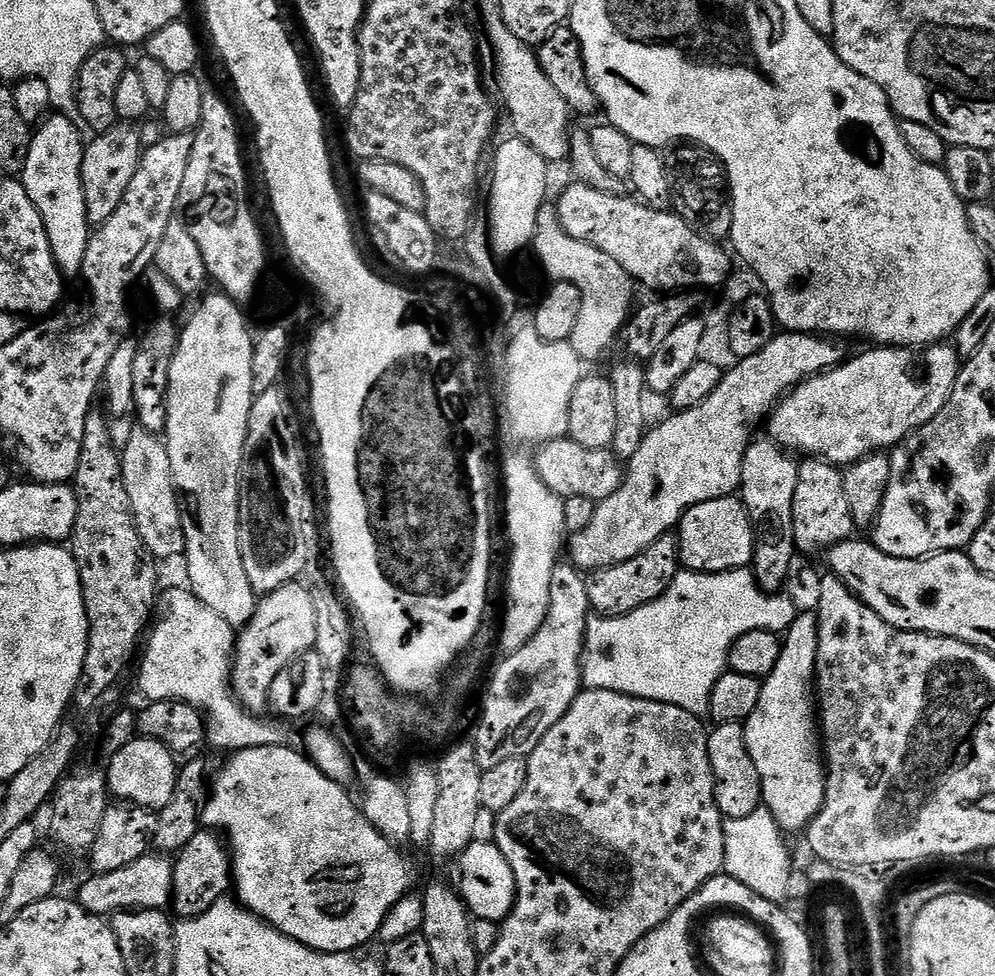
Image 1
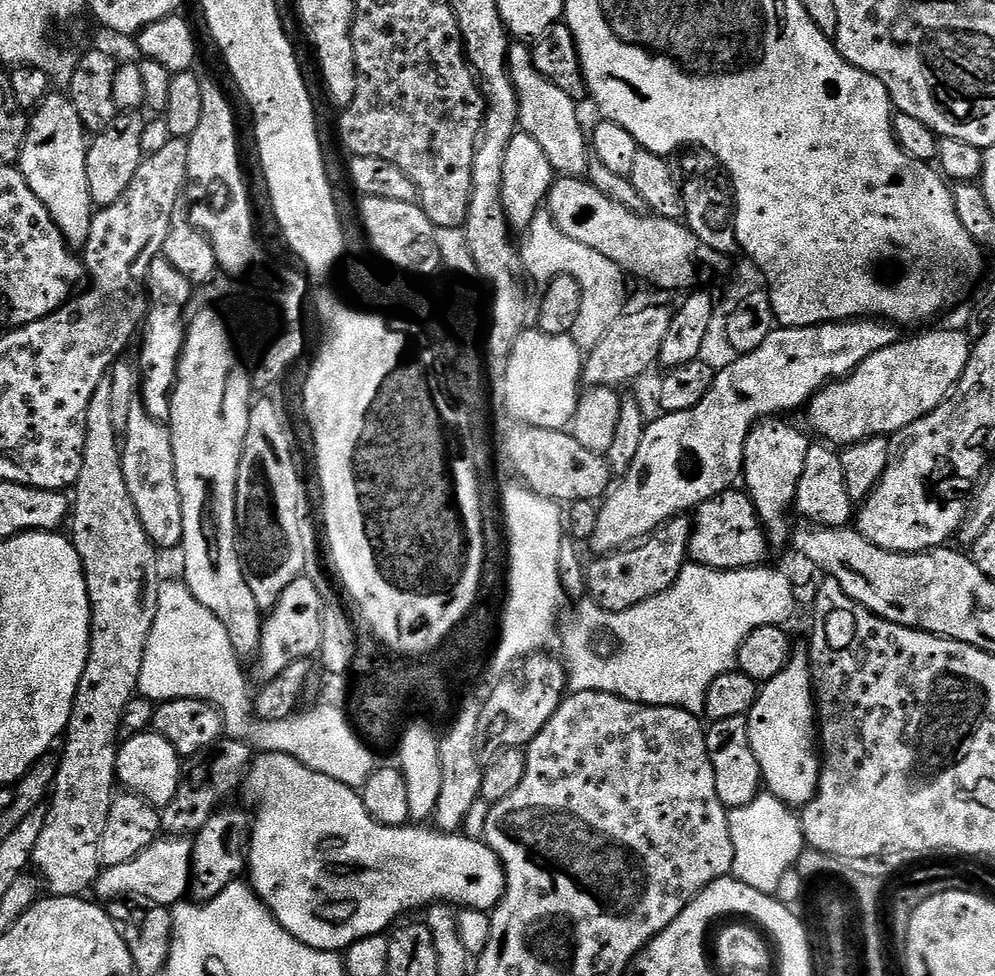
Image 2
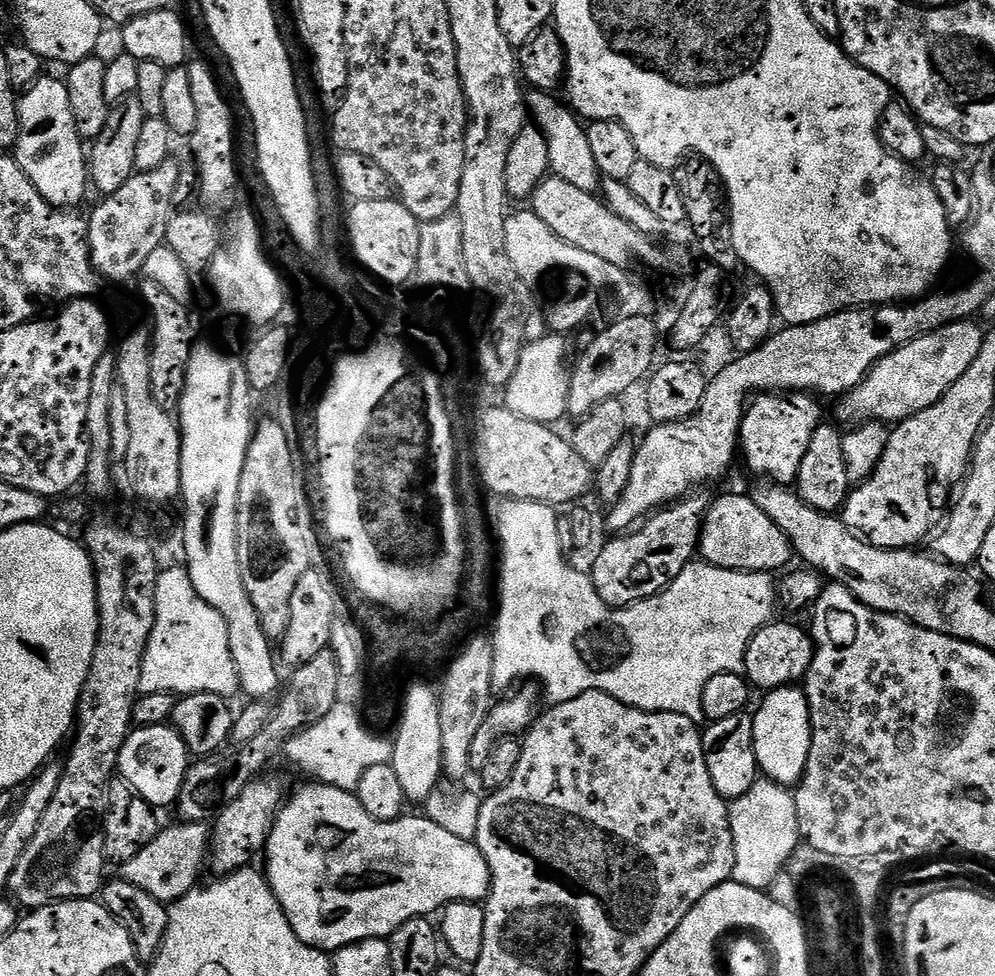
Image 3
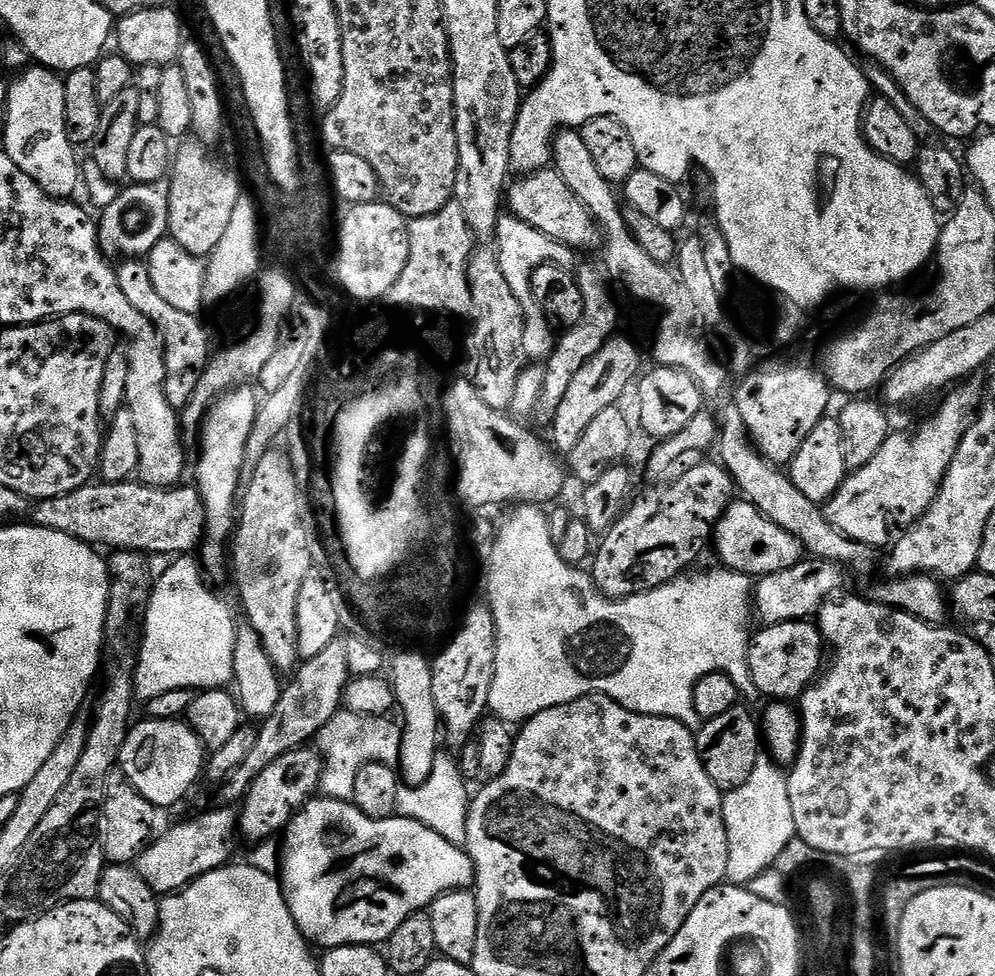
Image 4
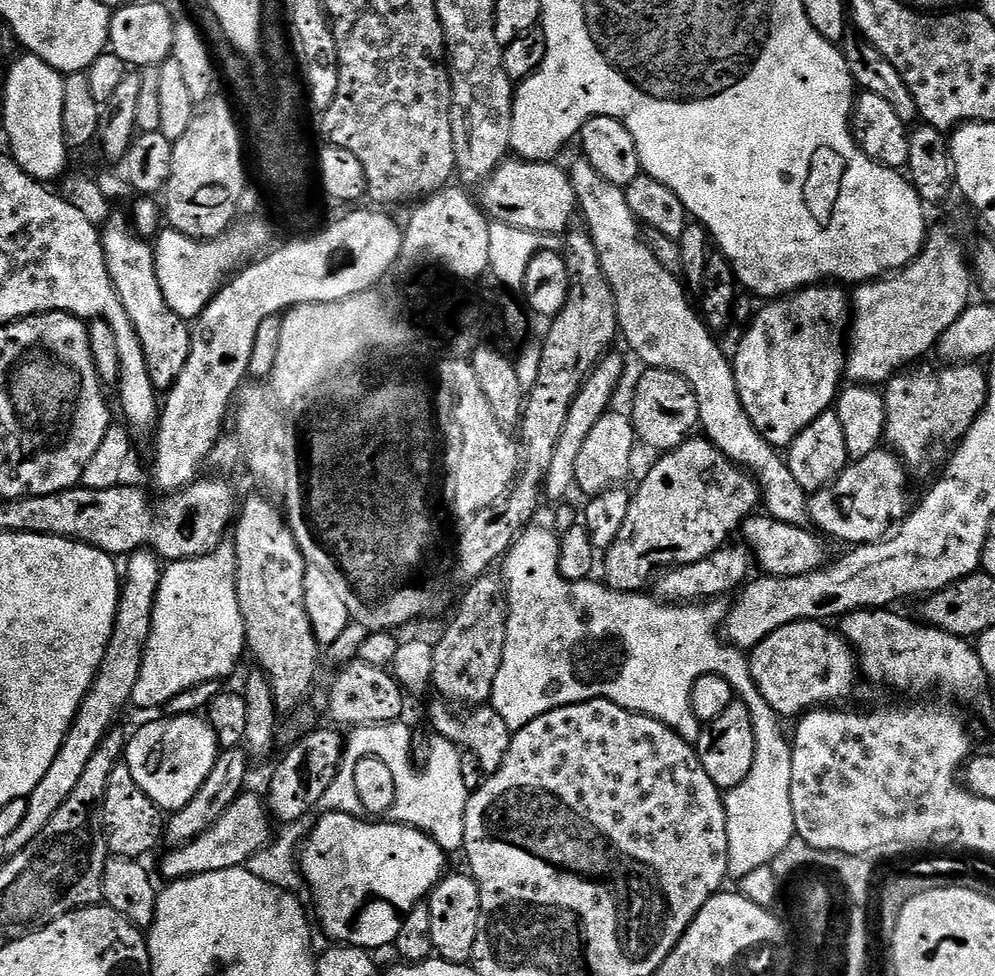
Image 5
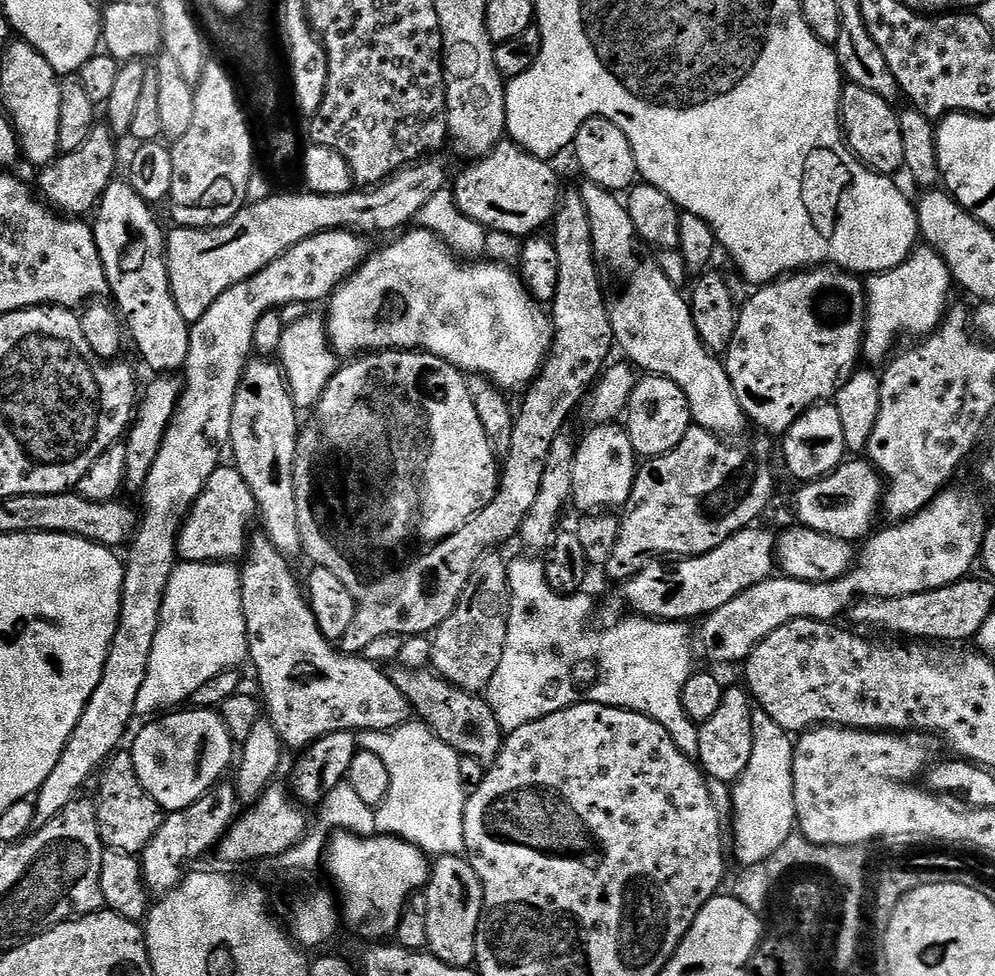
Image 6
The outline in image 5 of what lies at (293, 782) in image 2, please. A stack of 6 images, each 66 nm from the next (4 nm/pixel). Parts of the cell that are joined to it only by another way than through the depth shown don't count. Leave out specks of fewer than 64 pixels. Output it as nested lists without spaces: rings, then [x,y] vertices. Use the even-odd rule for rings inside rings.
[[[336,812],[325,813],[317,819],[302,848],[302,873],[306,892],[312,895],[312,904],[316,907],[315,923],[316,920],[320,923],[321,930],[332,942],[375,950],[387,944],[388,947],[395,945],[400,924],[408,911],[431,896],[432,889],[445,875],[446,853],[427,832],[395,822],[367,824],[366,821],[348,813]]]

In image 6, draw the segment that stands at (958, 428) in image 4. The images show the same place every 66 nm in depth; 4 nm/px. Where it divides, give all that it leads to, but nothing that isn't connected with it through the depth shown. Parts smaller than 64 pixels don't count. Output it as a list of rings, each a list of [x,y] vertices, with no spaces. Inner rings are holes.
[[[848,458],[830,475],[805,483],[801,488],[804,489],[796,496],[796,512],[803,527],[849,542],[860,542],[873,531],[876,515],[881,515],[886,484],[867,459]]]

